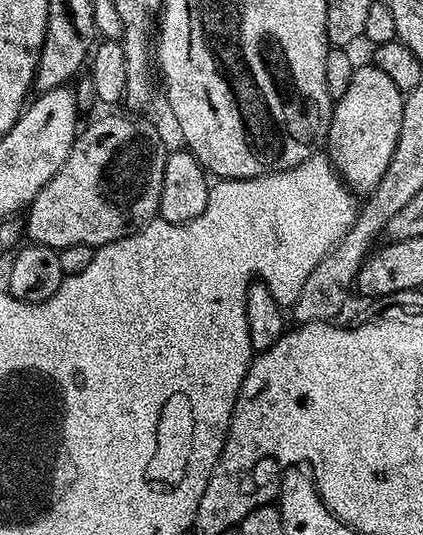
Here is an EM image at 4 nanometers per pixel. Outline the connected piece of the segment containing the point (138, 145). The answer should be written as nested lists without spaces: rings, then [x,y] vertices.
[[[124,115],[101,116],[94,124],[89,124],[86,128],[84,125],[80,129],[77,139],[73,141],[72,150],[67,154],[67,162],[59,166],[55,178],[51,178],[51,182],[39,190],[27,209],[29,217],[24,217],[23,228],[32,243],[58,250],[80,244],[110,244],[136,232],[158,215],[167,147],[161,141],[156,126],[145,120],[149,118]]]

